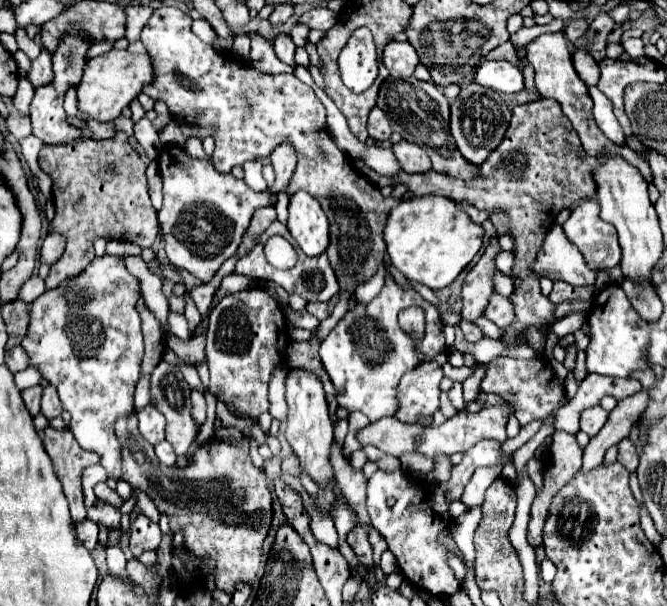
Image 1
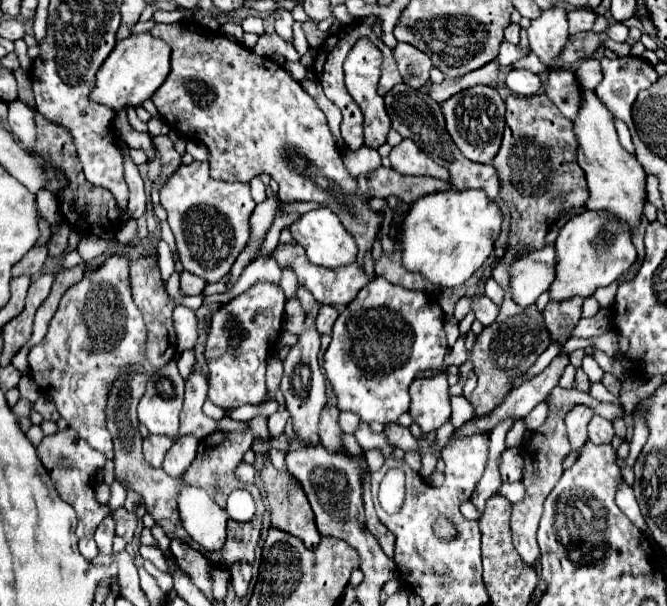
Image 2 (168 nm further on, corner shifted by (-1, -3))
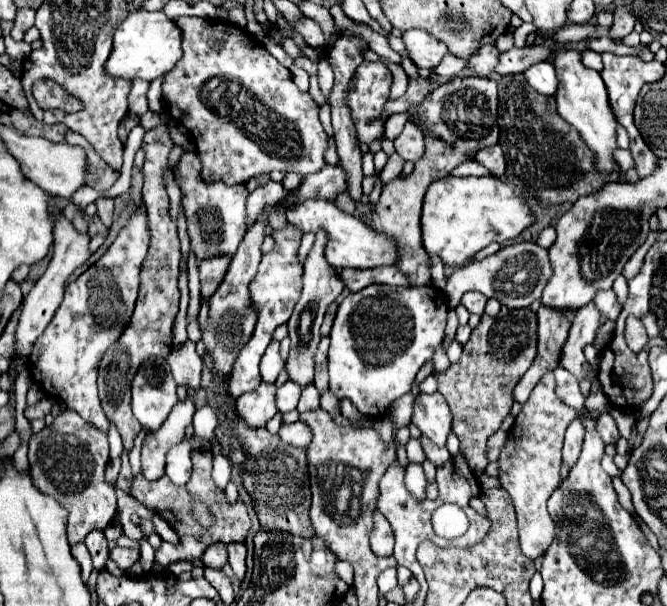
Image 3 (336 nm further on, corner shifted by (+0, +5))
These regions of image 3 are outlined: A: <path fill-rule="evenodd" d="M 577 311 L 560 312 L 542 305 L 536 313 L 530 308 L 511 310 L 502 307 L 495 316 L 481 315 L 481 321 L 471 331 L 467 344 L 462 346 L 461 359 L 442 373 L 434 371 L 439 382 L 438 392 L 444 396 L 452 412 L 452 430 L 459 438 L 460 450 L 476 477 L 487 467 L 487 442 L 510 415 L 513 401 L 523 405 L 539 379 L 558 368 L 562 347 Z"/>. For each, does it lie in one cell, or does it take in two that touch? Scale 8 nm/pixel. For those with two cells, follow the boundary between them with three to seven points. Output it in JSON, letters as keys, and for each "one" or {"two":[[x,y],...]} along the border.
{"A":{"two":[[536,313],[536,355],[514,386],[511,394],[514,399]]}}

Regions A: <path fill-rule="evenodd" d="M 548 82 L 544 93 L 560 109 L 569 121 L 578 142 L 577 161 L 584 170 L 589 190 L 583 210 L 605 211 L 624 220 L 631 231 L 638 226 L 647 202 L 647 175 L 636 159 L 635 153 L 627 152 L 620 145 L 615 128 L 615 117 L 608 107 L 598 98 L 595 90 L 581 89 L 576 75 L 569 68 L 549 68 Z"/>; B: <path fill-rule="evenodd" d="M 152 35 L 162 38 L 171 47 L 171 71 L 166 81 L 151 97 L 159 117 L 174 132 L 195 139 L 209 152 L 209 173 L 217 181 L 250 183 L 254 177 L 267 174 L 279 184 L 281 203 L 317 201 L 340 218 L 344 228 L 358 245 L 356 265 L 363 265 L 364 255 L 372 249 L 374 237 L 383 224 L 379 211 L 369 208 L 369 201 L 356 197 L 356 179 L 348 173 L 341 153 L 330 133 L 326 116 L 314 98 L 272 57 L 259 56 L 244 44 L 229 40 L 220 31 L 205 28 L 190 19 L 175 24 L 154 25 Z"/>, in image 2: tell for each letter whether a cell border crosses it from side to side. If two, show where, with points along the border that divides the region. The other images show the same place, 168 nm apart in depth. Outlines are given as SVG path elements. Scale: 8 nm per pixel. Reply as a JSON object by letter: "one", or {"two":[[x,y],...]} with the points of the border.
{"A":{"two":[[581,89],[579,106],[573,120]]},"B":"one"}

